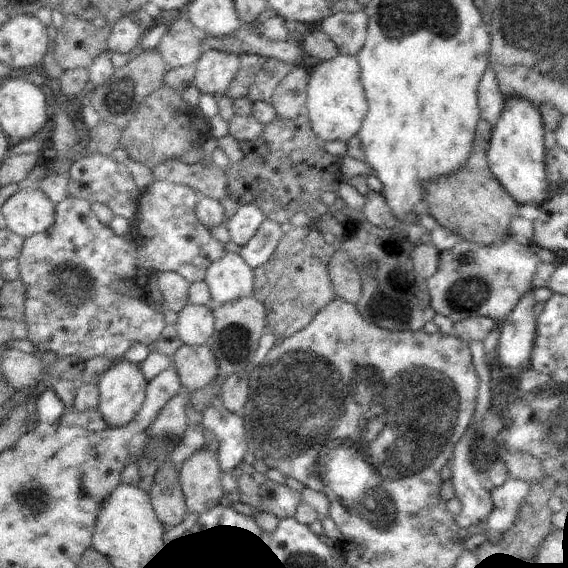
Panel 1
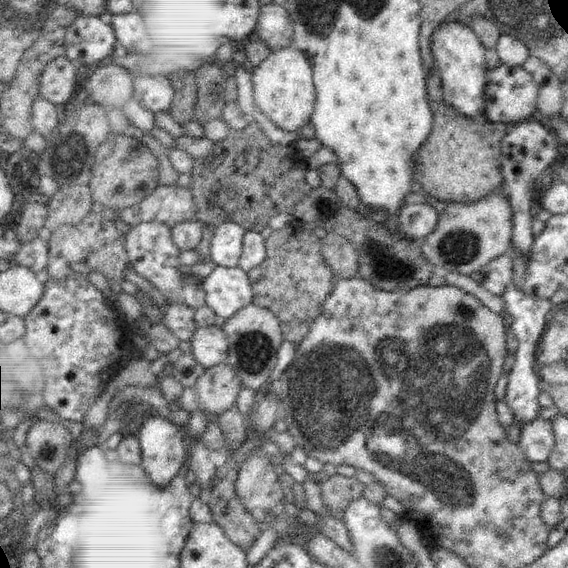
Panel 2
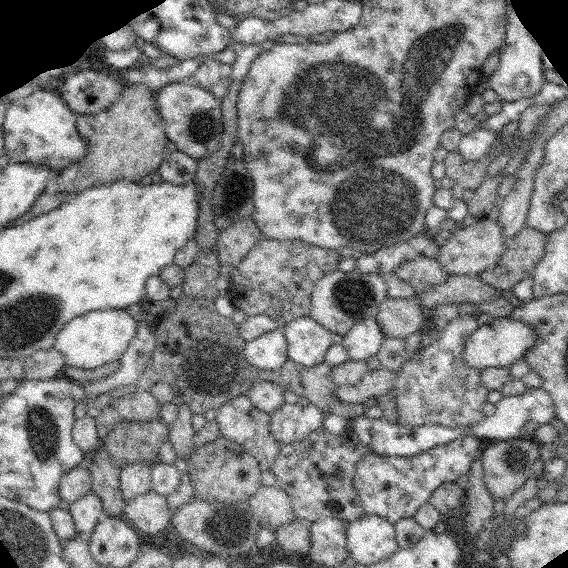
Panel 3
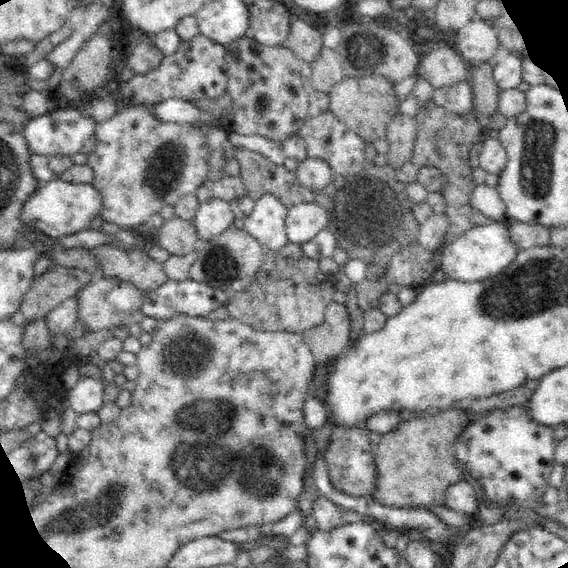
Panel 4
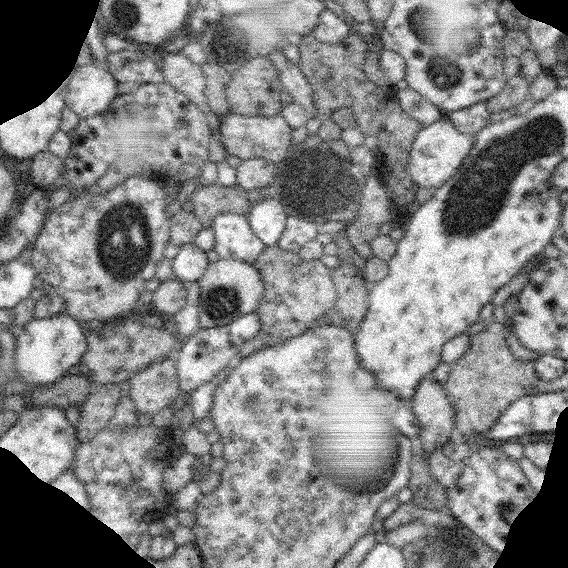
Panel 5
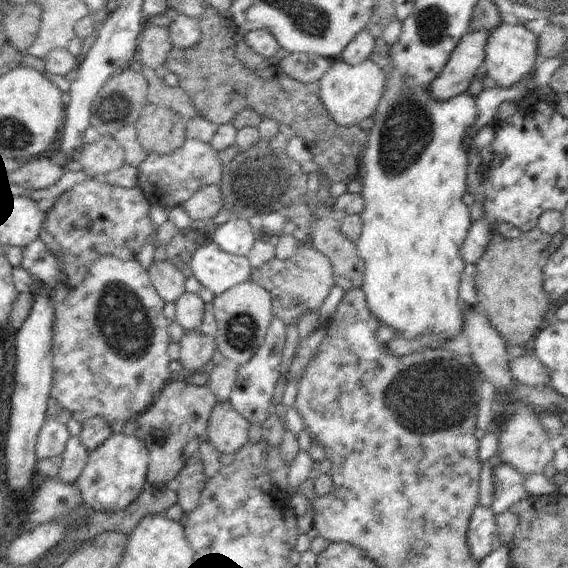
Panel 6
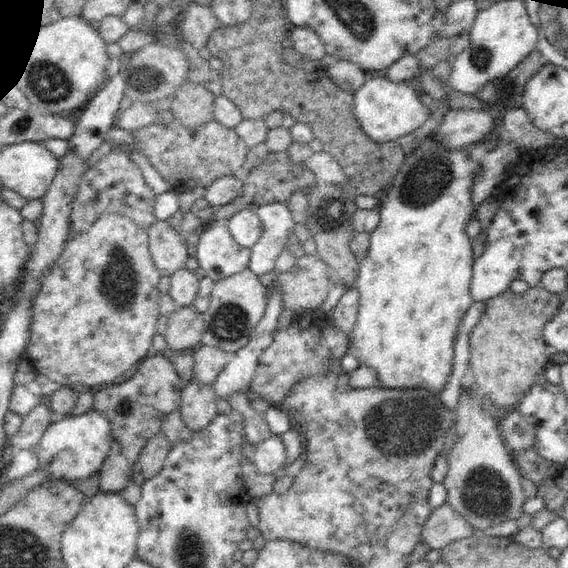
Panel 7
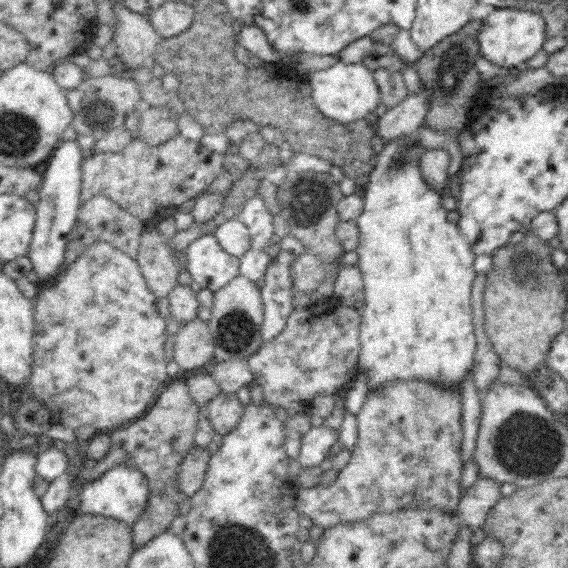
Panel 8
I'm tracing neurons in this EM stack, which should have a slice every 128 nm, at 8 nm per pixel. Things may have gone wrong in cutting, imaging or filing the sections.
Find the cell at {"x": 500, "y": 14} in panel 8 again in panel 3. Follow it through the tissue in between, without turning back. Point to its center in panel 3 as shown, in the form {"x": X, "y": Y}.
{"x": 0, "y": 198}

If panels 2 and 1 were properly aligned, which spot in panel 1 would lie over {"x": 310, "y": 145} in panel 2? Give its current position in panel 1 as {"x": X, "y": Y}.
{"x": 349, "y": 158}

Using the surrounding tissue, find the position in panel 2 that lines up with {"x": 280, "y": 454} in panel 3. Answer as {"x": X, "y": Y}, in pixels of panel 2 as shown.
{"x": 123, "y": 230}

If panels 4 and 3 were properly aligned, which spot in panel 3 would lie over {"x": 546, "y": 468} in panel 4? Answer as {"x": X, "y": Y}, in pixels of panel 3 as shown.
{"x": 3, "y": 131}

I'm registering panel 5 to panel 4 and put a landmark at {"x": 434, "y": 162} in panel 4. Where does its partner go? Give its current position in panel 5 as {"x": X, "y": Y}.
{"x": 348, "y": 102}

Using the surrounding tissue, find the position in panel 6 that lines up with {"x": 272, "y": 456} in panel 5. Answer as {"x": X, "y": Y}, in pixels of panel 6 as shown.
{"x": 362, "y": 438}

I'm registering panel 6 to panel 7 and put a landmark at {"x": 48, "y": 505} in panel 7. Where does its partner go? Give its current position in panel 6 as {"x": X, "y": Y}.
{"x": 98, "y": 549}

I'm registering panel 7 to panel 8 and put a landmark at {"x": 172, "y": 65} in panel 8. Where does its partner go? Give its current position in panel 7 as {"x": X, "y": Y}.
{"x": 219, "y": 47}

